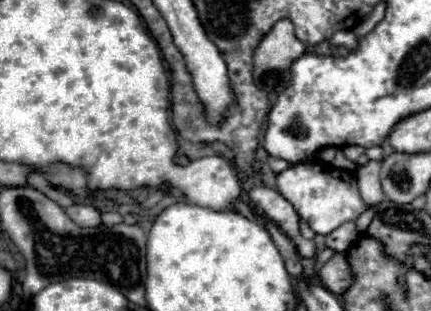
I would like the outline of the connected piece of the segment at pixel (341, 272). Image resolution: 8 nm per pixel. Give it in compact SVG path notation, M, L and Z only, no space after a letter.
M335 253L319 271L319 279L321 283L341 295L353 281L353 275L351 275L351 269L349 269L349 263L347 263L347 257L343 253Z

